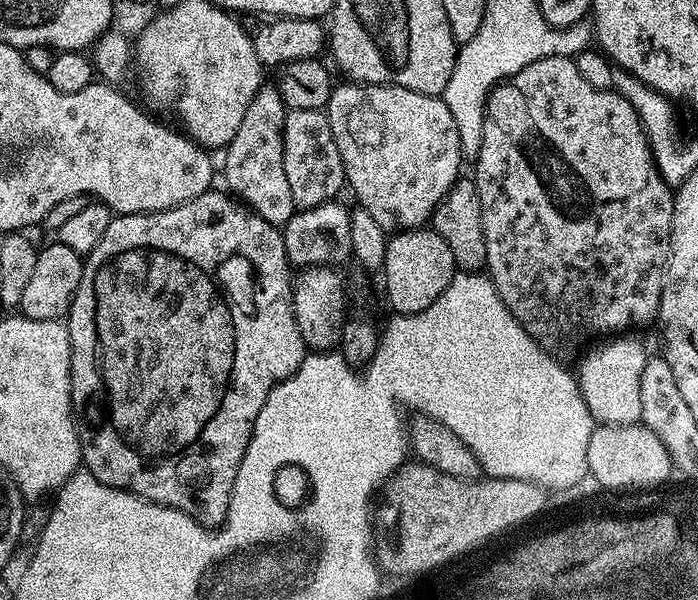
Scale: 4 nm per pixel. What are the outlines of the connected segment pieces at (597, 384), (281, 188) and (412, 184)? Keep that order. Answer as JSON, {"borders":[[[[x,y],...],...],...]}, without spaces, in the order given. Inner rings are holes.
{"borders":[[[[616,334],[605,339],[597,348],[592,348],[584,356],[578,371],[580,393],[590,410],[593,421],[600,424],[639,424],[642,414],[642,368],[646,366],[650,355],[649,349],[644,349],[644,344],[636,334]]],[[[271,82],[261,84],[250,106],[246,106],[246,115],[238,125],[238,134],[234,134],[234,138],[222,152],[222,171],[229,182],[228,192],[243,201],[266,222],[277,226],[290,222],[290,218],[298,210],[294,194],[290,194],[286,170],[282,166],[285,111],[279,87]]],[[[353,82],[337,83],[332,89],[326,115],[330,122],[330,130],[334,130],[334,142],[338,146],[338,154],[342,154],[342,166],[344,167],[344,179],[347,187],[352,188],[352,192],[357,196],[359,207],[364,208],[389,234],[405,232],[411,228],[423,228],[432,219],[432,212],[442,202],[444,195],[452,189],[457,180],[461,179],[460,163],[466,160],[464,151],[460,149],[460,139],[458,138],[458,125],[454,123],[454,114],[450,114],[450,106],[440,96],[427,96],[418,94],[414,90],[406,90],[402,86],[394,84],[361,84]]]]}

